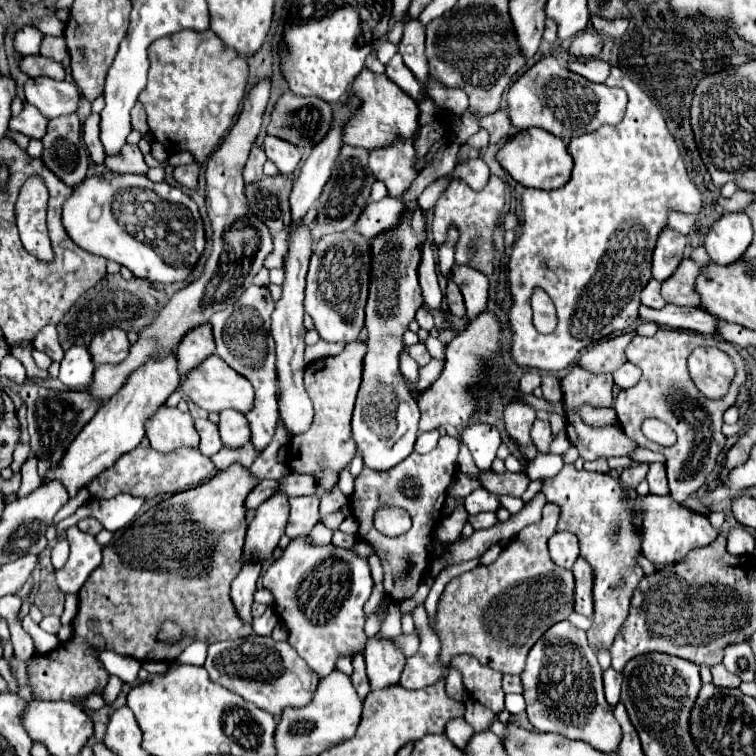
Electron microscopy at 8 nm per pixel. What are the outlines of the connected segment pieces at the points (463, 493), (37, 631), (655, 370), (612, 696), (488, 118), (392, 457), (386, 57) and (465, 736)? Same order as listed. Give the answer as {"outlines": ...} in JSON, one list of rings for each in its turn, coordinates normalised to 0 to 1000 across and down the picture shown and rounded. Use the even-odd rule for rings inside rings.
{"outlines":[[[[603,627],[595,648],[591,648],[593,656],[603,657],[607,660],[615,660],[624,648],[635,646],[635,638],[632,635],[624,635],[619,632],[616,627]]],[[[38,812],[30,817],[28,824],[29,829],[41,841],[52,865],[63,865],[63,862],[67,862],[78,854],[79,848],[77,843],[56,833],[53,828],[42,820]]],[[[873,434],[862,447],[841,444],[828,458],[828,476],[841,481],[849,489],[849,500],[841,511],[820,516],[815,524],[812,542],[817,548],[820,566],[847,590],[865,595],[865,598],[876,598],[881,603],[886,656],[902,667],[910,656],[915,656],[934,638],[934,630],[944,622],[947,606],[958,593],[958,574],[952,569],[955,548],[963,542],[966,534],[971,534],[971,526],[976,524],[976,513],[981,511],[981,505],[987,500],[984,474],[976,468],[976,463],[966,452],[950,450],[944,444],[939,447],[939,444],[913,439],[913,437]],[[929,455],[942,455],[942,458],[958,460],[974,484],[971,505],[968,505],[963,521],[958,526],[952,526],[952,532],[942,532],[939,526],[931,526],[926,521],[926,516],[921,516],[921,508],[915,505],[915,500],[910,495],[907,476],[915,468],[915,463]],[[854,553],[870,553],[870,556],[881,558],[897,577],[894,587],[886,593],[878,593],[878,590],[868,590],[865,585],[860,585],[847,571],[849,556],[854,556]]],[[[804,884],[799,889],[799,918],[807,934],[815,934],[820,926],[820,905],[823,905],[823,892]]],[[[659,143],[656,148],[648,148],[640,153],[632,153],[632,151],[627,151],[627,153],[638,169],[648,172],[648,190],[656,190],[656,188],[672,183],[675,177],[680,177],[677,161],[675,161],[672,148],[667,143]]],[[[550,267],[534,278],[529,294],[489,317],[492,368],[489,389],[484,399],[484,437],[487,466],[481,471],[479,508],[471,524],[466,550],[466,577],[481,616],[492,622],[513,622],[540,606],[548,595],[553,577],[553,534],[534,508],[529,495],[529,463],[534,463],[534,439],[540,437],[548,415],[561,405],[558,384],[550,368],[550,352],[556,352],[556,320],[566,320],[563,278],[556,278]]],[[[516,56],[507,57],[497,65],[499,65],[499,77],[507,86],[511,86],[521,74],[521,71],[526,67],[525,61]]],[[[603,950],[603,952],[593,955],[593,960],[590,960],[590,968],[587,968],[587,971],[595,976],[595,981],[598,981],[598,984],[603,984],[606,989],[614,989],[614,987],[616,987],[616,981],[622,979],[622,974],[627,971],[627,966],[624,966],[624,960],[622,960],[622,958],[616,958],[616,952],[614,952],[614,950]]]]}

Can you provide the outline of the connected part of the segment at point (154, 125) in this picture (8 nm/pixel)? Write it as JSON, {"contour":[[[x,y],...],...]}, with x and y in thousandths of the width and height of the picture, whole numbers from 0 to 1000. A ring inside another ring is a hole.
{"contour":[[[238,40],[238,45],[212,50],[196,63],[196,77],[196,111],[185,122],[185,135],[193,143],[198,177],[225,204],[235,193],[235,198],[254,201],[262,217],[270,217],[323,130],[328,111],[325,77],[299,66],[278,40]]]}

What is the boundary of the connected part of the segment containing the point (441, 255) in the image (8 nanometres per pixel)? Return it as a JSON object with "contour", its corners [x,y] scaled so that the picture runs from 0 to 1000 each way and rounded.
{"contour":[[[598,302],[593,307],[593,320],[579,331],[579,357],[587,368],[595,368],[598,362],[598,352],[601,352],[601,323],[603,323],[603,304]]]}

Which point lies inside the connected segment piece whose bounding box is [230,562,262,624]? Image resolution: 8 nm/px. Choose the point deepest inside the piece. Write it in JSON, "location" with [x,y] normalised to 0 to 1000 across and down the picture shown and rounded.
{"location":[321,778]}

